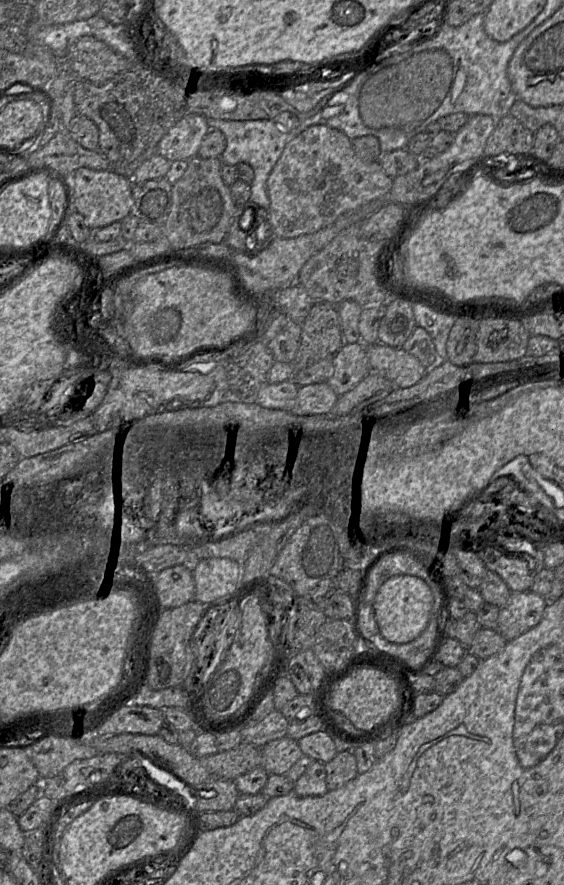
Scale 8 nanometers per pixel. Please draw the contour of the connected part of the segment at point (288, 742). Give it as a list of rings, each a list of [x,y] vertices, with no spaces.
[[[285,736],[261,748],[261,767],[269,775],[285,775],[303,757],[298,741]]]

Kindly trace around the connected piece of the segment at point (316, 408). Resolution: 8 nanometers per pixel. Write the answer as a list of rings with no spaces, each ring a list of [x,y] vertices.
[[[327,381],[302,386],[299,388],[295,400],[293,400],[293,406],[291,409],[283,411],[291,411],[293,414],[298,416],[328,414],[336,404],[338,397],[339,396],[335,393]]]

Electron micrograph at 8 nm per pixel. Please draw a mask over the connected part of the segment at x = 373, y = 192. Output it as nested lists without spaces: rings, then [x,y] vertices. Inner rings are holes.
[[[323,124],[311,125],[286,144],[267,178],[268,214],[273,235],[277,238],[295,238],[318,231],[341,215],[378,197],[385,197],[392,184],[393,178],[384,172],[379,161],[365,161],[358,157],[352,140],[343,132]]]

